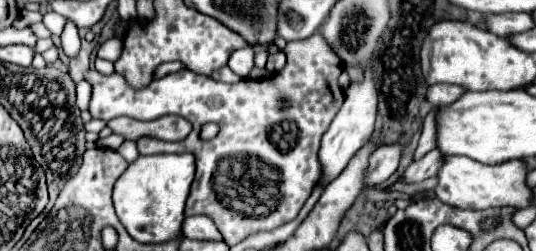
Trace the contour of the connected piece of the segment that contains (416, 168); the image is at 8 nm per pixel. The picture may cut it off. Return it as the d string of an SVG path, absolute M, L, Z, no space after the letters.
M438 148L430 150L426 156L422 156L420 160L414 160L406 170L404 170L404 180L402 182L422 182L430 176L436 176L440 170L444 156L440 154Z

